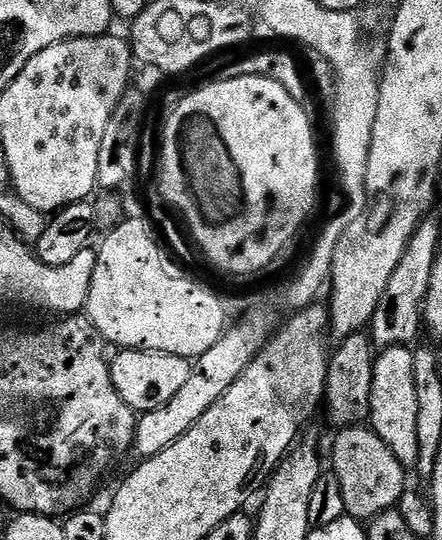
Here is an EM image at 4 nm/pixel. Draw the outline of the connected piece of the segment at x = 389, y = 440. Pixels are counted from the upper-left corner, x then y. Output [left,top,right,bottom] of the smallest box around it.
[368,346,418,470]

